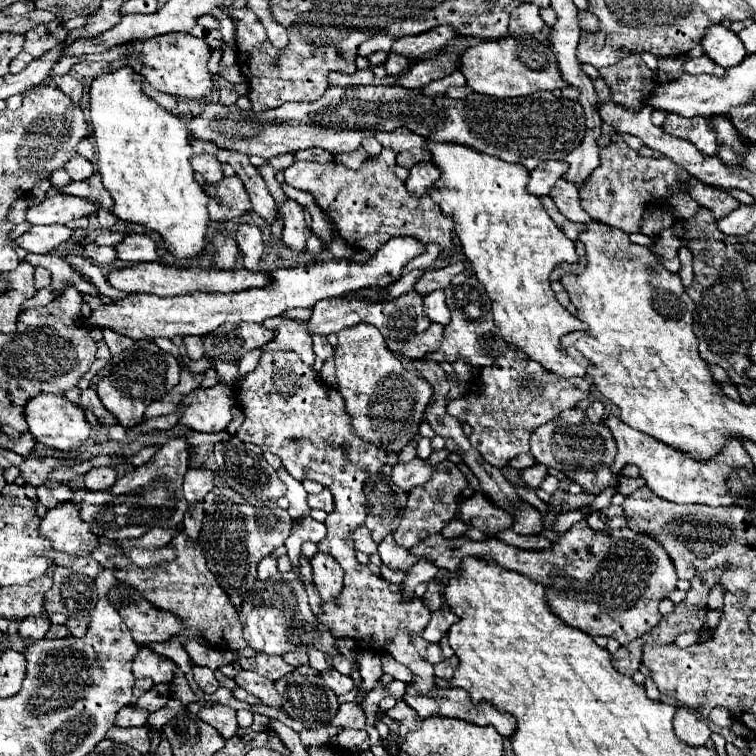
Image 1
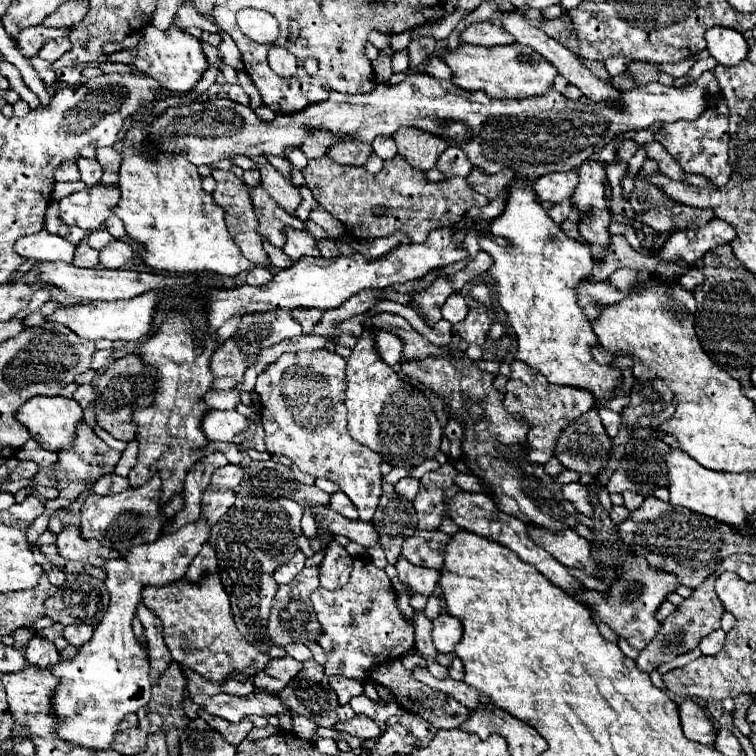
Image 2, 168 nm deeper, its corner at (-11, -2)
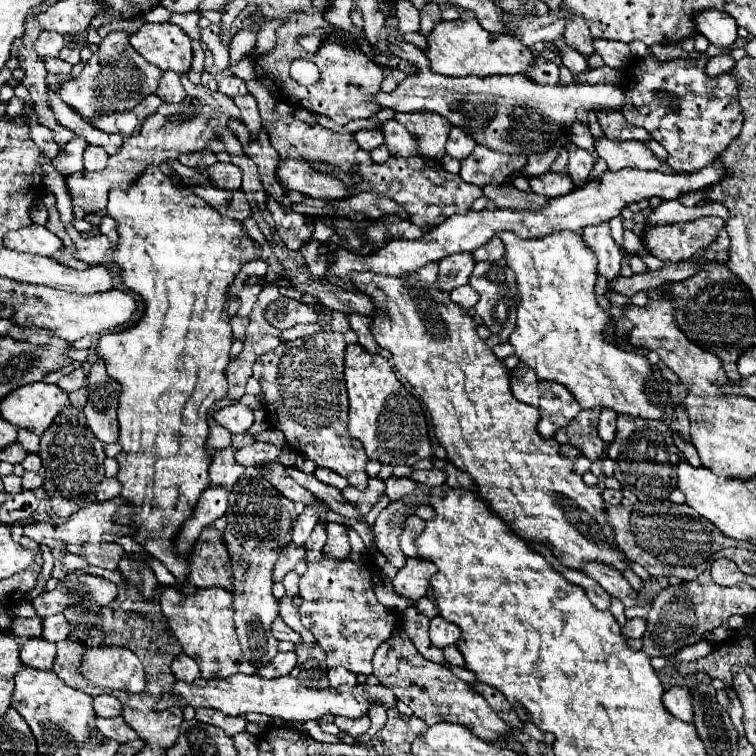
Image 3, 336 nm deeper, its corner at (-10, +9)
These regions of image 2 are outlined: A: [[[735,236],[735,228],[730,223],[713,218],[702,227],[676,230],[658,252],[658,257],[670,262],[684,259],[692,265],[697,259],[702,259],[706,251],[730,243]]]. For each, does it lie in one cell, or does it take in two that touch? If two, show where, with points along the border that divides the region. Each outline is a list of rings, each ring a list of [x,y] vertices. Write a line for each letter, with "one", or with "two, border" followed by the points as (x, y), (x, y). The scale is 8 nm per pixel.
A: one

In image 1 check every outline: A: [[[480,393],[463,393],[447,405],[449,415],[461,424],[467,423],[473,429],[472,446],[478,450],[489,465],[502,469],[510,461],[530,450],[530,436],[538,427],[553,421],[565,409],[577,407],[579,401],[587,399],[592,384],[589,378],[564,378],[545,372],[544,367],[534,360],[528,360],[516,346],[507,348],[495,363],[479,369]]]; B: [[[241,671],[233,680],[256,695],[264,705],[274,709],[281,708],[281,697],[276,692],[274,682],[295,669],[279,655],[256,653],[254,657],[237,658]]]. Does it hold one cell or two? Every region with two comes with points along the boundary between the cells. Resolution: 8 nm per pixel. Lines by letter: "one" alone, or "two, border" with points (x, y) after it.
A: one
B: two, border (241, 670), (252, 670), (273, 682)

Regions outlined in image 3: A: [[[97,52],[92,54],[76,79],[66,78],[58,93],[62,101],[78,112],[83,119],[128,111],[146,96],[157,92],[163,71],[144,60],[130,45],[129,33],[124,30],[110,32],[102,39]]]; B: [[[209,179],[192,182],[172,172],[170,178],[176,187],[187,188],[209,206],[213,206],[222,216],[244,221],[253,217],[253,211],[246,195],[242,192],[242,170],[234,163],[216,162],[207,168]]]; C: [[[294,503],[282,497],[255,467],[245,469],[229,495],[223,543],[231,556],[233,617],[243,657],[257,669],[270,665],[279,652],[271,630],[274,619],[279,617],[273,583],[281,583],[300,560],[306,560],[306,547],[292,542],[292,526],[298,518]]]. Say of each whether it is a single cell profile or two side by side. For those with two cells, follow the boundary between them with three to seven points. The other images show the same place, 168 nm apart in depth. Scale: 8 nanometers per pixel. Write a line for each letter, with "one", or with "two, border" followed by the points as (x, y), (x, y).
A: one
B: two, border (208, 179), (222, 189), (240, 189)
C: two, border (291, 541), (281, 550), (273, 566), (271, 576), (273, 582)

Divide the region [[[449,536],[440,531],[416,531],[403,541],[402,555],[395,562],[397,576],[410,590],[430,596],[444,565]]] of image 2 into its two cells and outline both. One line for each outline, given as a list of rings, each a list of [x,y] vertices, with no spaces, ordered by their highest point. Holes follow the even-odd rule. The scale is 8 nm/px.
[[[416,531],[403,541],[403,558],[414,565],[430,567],[441,572],[448,540],[449,536],[440,531]]]
[[[400,555],[395,562],[397,568],[397,576],[410,590],[414,590],[417,594],[430,596],[435,591],[440,579],[440,572],[430,567],[422,567],[414,565],[408,559]]]

